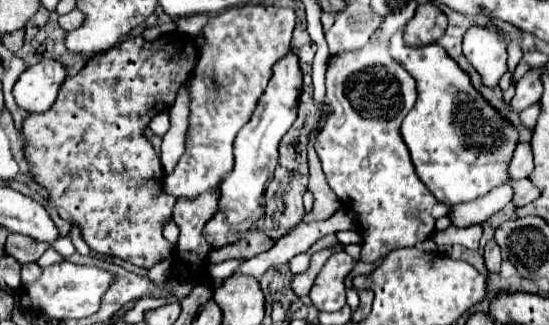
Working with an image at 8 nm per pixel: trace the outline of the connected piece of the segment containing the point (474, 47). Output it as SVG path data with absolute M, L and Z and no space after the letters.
M471 26L463 36L463 54L481 74L483 84L497 86L507 70L507 38L495 28Z

